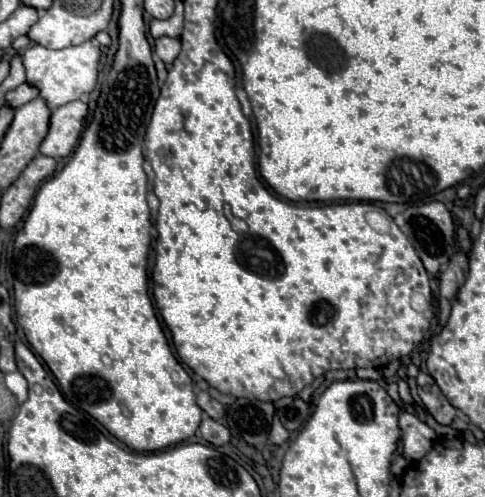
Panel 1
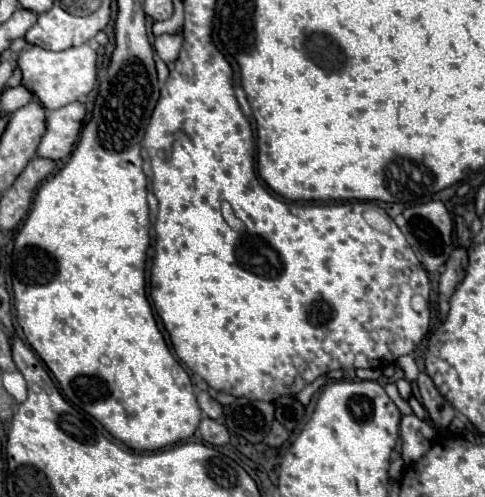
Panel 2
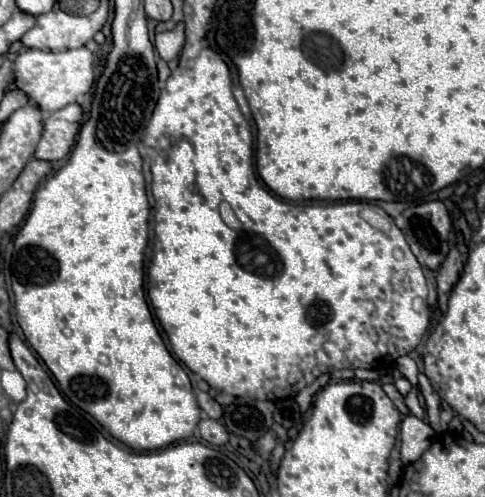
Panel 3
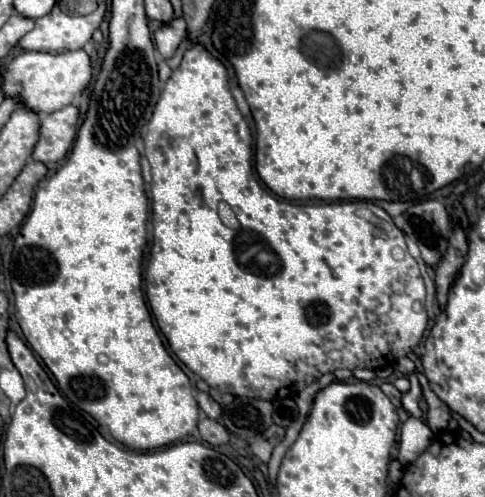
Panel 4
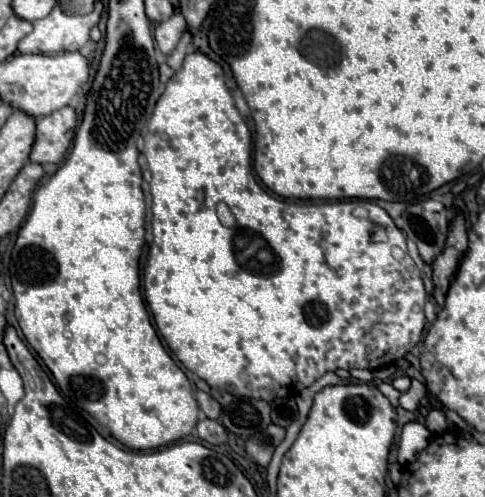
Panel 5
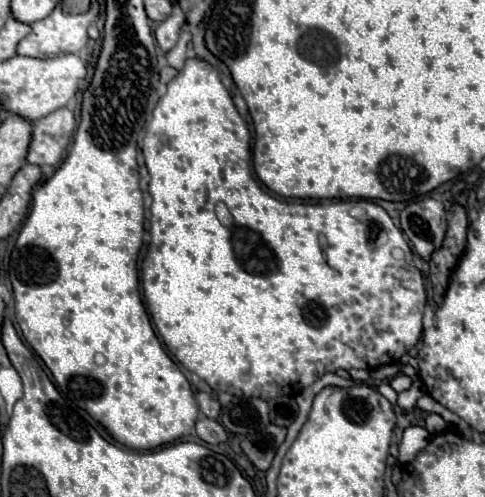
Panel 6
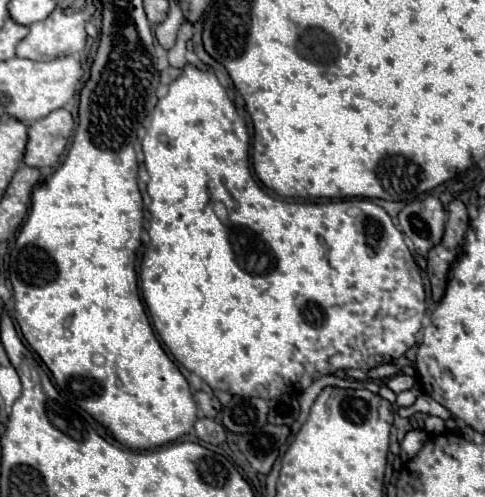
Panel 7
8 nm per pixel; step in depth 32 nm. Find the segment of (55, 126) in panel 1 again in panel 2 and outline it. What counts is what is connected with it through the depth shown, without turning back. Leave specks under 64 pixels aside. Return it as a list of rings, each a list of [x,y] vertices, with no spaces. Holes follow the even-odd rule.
[[[72,102],[66,104],[64,108],[48,112],[46,134],[42,136],[36,154],[40,158],[50,158],[50,160],[62,160],[62,156],[68,158],[78,140],[84,116],[86,116],[86,108],[80,102]]]

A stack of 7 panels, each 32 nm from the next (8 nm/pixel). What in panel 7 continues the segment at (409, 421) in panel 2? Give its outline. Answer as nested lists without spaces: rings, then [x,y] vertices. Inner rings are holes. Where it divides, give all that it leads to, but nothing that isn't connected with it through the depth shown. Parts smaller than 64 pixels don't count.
[[[412,430],[412,432],[408,432],[408,434],[406,434],[406,438],[402,440],[400,458],[402,458],[404,462],[406,462],[406,460],[410,460],[410,458],[414,458],[414,456],[416,456],[416,452],[422,448],[424,440],[426,440],[426,432],[422,432],[422,430]]]

